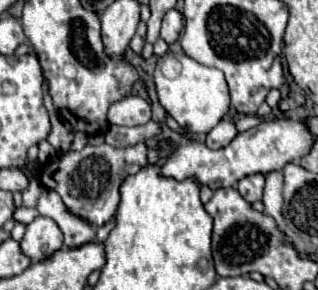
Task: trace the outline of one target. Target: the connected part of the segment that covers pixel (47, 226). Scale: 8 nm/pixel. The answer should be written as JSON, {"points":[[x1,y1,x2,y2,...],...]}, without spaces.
{"points":[[36,217,28,227,20,241,22,251,36,263,40,259,46,259,56,249,60,249,62,243,62,231,50,217]]}

